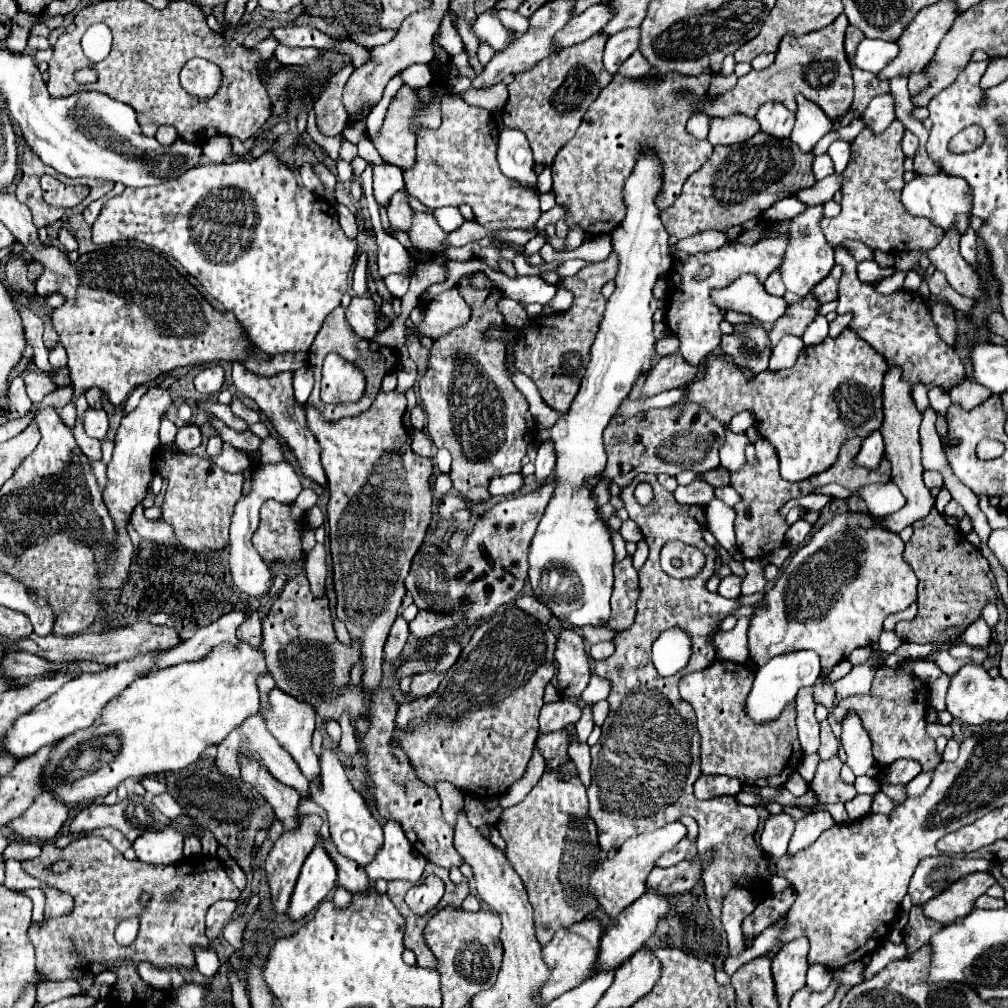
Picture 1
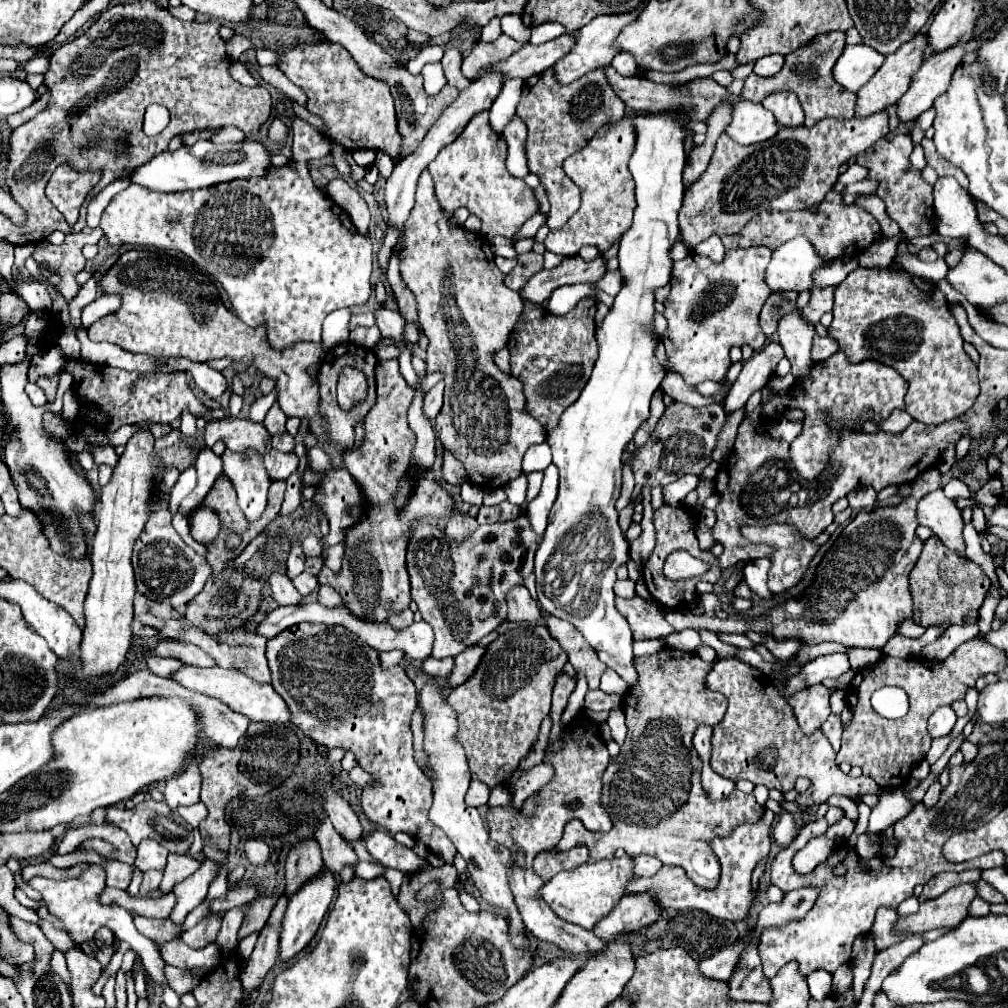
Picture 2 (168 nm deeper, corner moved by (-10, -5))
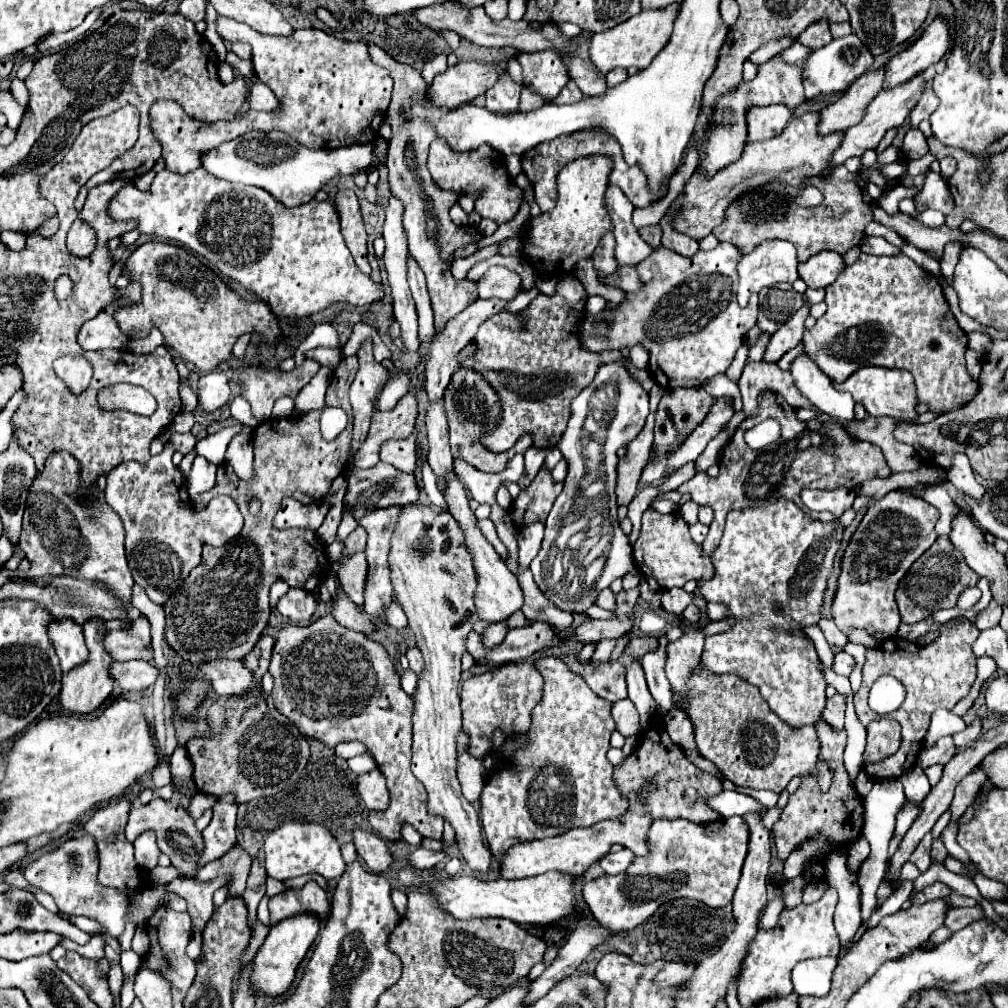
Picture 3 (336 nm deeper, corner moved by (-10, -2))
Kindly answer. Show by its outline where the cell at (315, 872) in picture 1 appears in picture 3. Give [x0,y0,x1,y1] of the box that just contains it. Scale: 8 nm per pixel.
[252,914,320,996]

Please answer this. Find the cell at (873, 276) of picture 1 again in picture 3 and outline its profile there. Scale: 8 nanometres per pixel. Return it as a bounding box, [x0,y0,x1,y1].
[798,250,846,290]

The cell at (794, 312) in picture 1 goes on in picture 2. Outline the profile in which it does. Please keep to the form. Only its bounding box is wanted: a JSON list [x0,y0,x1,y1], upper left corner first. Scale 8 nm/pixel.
[724,343,784,415]

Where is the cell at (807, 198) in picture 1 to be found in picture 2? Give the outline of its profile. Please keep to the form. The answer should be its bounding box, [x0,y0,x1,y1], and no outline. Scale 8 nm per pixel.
[840,163,868,185]

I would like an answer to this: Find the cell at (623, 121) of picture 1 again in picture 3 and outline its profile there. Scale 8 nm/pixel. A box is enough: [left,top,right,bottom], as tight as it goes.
[524,154,612,272]

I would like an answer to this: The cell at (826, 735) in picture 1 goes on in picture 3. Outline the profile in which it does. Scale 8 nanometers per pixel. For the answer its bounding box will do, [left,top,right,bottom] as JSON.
[822,694,846,730]

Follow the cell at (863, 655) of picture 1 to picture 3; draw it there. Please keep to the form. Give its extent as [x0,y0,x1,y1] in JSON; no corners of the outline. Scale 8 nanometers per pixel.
[832,652,854,676]

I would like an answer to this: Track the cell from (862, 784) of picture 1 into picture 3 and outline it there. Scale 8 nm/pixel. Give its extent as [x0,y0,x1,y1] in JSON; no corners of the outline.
[735,787,778,808]

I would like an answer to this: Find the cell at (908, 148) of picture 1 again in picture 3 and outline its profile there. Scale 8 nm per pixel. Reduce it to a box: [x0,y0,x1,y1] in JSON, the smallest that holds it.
[910,88,938,128]

